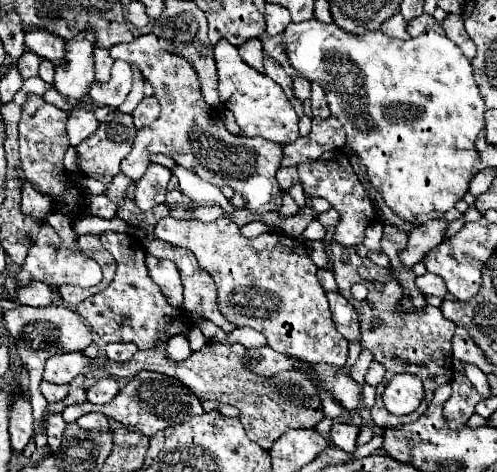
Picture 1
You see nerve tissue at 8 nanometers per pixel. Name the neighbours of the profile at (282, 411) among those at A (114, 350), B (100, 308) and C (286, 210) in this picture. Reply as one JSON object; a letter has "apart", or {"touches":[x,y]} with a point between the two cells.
{"A":{"touches":[121,361]},"B":{"touches":[154,342]},"C":"apart"}

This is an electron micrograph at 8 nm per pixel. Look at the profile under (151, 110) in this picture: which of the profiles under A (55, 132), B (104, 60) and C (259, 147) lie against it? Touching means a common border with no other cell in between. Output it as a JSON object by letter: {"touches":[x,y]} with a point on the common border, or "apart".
{"A":"apart","B":"apart","C":{"touches":[159,113]}}

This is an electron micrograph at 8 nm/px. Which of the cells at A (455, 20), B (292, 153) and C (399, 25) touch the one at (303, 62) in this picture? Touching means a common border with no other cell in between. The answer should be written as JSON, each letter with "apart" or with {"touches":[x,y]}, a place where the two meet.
{"A":{"touches":[457,45]},"B":{"touches":[341,126]},"C":{"touches":[392,36]}}

